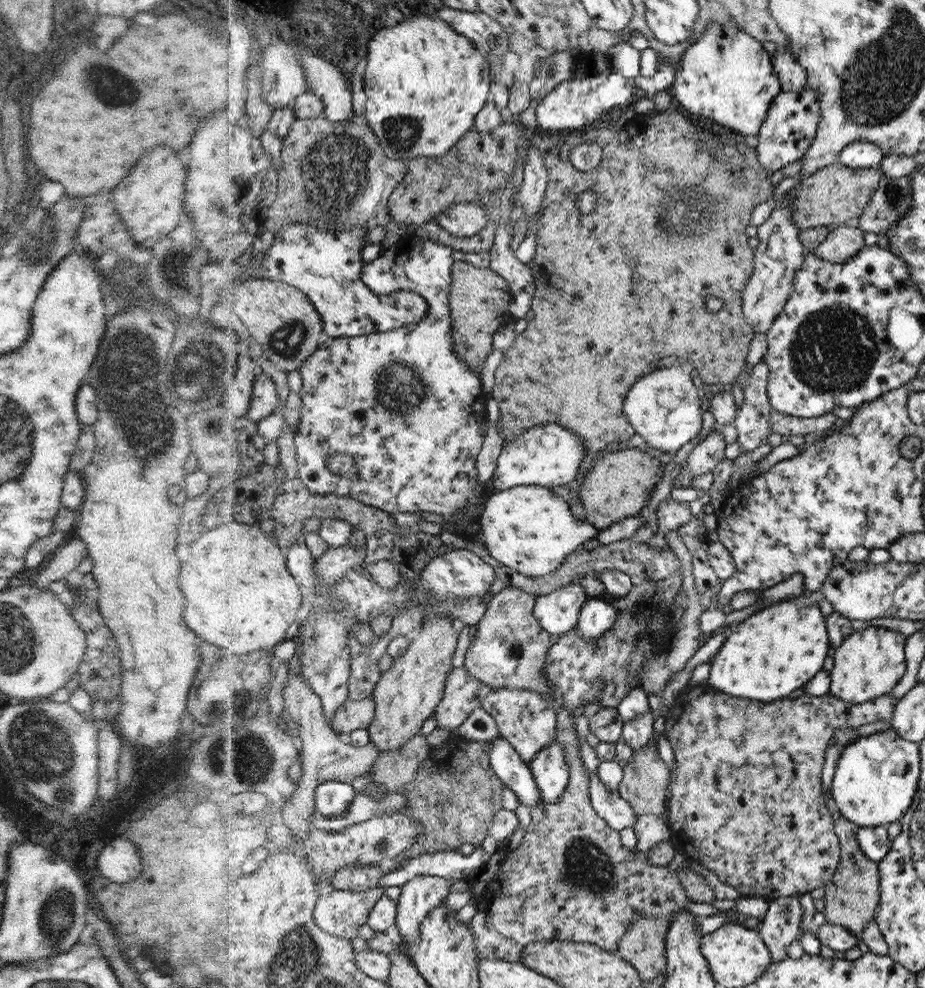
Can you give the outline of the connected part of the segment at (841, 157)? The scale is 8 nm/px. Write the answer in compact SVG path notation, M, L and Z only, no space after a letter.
M856 141L847 144L839 152L836 162L850 168L865 169L878 167L883 157L883 149L879 145L868 141Z

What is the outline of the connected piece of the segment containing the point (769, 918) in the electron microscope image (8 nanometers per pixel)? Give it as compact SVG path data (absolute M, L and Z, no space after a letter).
M799 896L784 897L769 903L758 931L771 950L771 962L787 958L786 947L798 939L801 932L802 905Z

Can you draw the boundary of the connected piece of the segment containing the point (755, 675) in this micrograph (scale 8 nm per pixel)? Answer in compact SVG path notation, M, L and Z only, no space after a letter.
M816 591L807 595L790 597L784 601L773 603L762 609L758 614L752 614L742 624L737 623L728 636L728 640L722 644L722 648L710 664L710 679L708 686L716 688L717 692L732 694L732 697L752 699L762 703L772 703L776 698L788 697L790 692L798 690L802 684L806 684L814 674L822 670L822 662L828 656L828 634L824 626L824 618L818 607L822 593Z

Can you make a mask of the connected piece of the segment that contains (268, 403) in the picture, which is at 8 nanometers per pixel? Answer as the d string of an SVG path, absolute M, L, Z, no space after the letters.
M259 371L255 384L253 405L247 414L243 426L247 436L255 430L257 424L267 419L280 406L280 392L276 388L276 382L270 375Z

